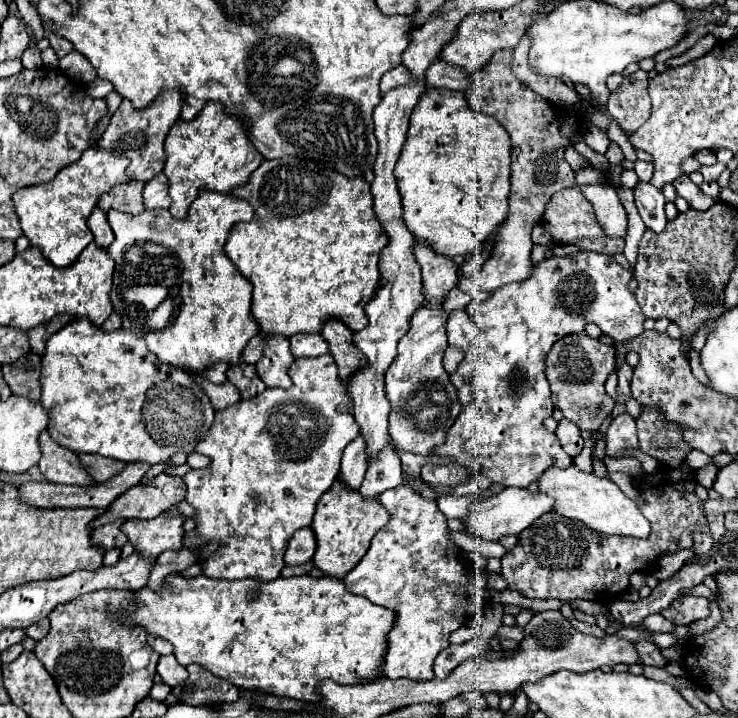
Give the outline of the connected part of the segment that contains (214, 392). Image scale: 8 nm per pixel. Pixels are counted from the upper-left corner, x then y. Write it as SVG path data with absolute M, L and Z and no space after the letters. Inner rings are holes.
M194 374L194 382L196 382L196 384L210 396L214 410L228 408L228 406L232 406L234 402L240 400L238 390L236 390L230 382L224 384L224 386L218 386L218 384L212 384L210 380L206 380L202 374Z

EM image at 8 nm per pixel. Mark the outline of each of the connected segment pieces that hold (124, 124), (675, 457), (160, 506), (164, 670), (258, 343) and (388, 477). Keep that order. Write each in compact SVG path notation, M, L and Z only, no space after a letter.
M160 92L158 100L154 100L154 104L150 104L150 108L144 108L144 110L134 110L130 100L124 98L96 146L102 150L112 150L118 156L126 156L130 160L126 174L132 180L148 182L150 178L154 178L164 170L164 164L166 164L164 138L168 130L174 126L174 122L178 122L180 106L182 106L182 96L178 92Z
M642 408L636 426L642 452L654 456L668 468L678 468L684 462L686 454L692 450L682 440L682 432L678 432L674 424L666 424L666 420L658 416L658 412L646 412L646 408Z
M158 474L150 484L136 484L118 500L110 504L110 508L90 522L90 528L100 528L104 524L112 524L116 520L146 520L156 518L170 506L174 506L178 500L184 500L186 496L186 484L180 476L168 476Z
M174 654L160 656L156 670L158 670L158 674L162 676L162 680L164 680L168 686L176 686L176 684L184 682L186 676L188 676L186 668L180 666L180 664L174 660Z
M256 334L250 340L250 344L246 344L246 348L242 352L242 360L246 364L256 364L264 356L264 344L266 344L266 338L262 334Z
M386 448L374 464L368 466L366 478L360 486L360 496L362 498L376 498L380 492L388 488L396 488L402 484L402 468L400 468L400 458L396 456L394 448Z

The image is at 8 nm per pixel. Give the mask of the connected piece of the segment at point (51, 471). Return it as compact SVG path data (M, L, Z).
M46 430L40 436L40 448L42 458L38 462L38 468L46 480L58 484L76 484L82 488L94 486L94 478L80 464L78 454L54 442Z

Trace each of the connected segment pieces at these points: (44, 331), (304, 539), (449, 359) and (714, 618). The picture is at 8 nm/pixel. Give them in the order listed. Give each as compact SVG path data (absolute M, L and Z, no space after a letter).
M50 326L46 328L36 328L34 332L28 332L28 340L30 340L30 346L36 354L44 354L44 348L46 348L46 340L50 336Z
M302 528L290 538L284 554L284 564L286 566L306 564L312 560L312 554L314 554L314 534L310 534L310 528Z
M448 344L448 348L444 350L444 368L448 374L452 374L456 368L458 368L458 362L462 360L464 352L452 344Z
M710 600L709 608L710 615L707 618L697 621L696 623L694 623L694 626L692 624L689 627L690 633L693 636L702 635L704 632L714 628L714 626L716 626L718 622L720 622L722 615L718 603L715 600Z

